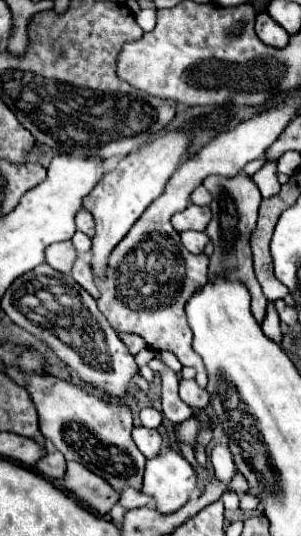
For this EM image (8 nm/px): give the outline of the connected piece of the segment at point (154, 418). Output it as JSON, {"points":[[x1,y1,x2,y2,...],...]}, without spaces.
{"points":[[148,407,148,409,142,409,140,411,140,421,144,427,148,429,156,429,160,423,162,423,162,413,154,407]]}

